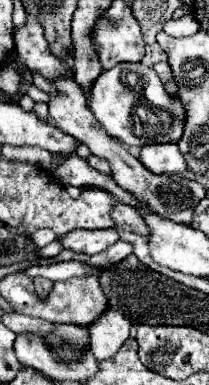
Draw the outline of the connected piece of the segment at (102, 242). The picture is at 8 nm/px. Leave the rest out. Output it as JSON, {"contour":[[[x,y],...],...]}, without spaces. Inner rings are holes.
{"contour":[[[100,228],[100,230],[74,230],[62,238],[62,244],[64,248],[70,248],[74,252],[98,254],[118,240],[120,234],[116,228]]]}

